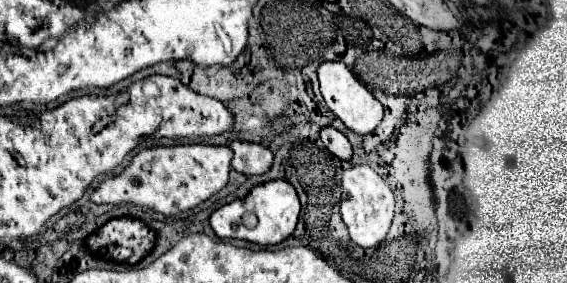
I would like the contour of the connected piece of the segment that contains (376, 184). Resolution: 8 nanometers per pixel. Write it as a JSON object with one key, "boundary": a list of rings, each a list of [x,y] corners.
{"boundary":[[[352,165],[342,175],[342,201],[340,201],[340,215],[350,231],[350,239],[368,249],[376,247],[384,241],[392,219],[394,219],[394,193],[384,183],[384,179],[368,165]]]}

